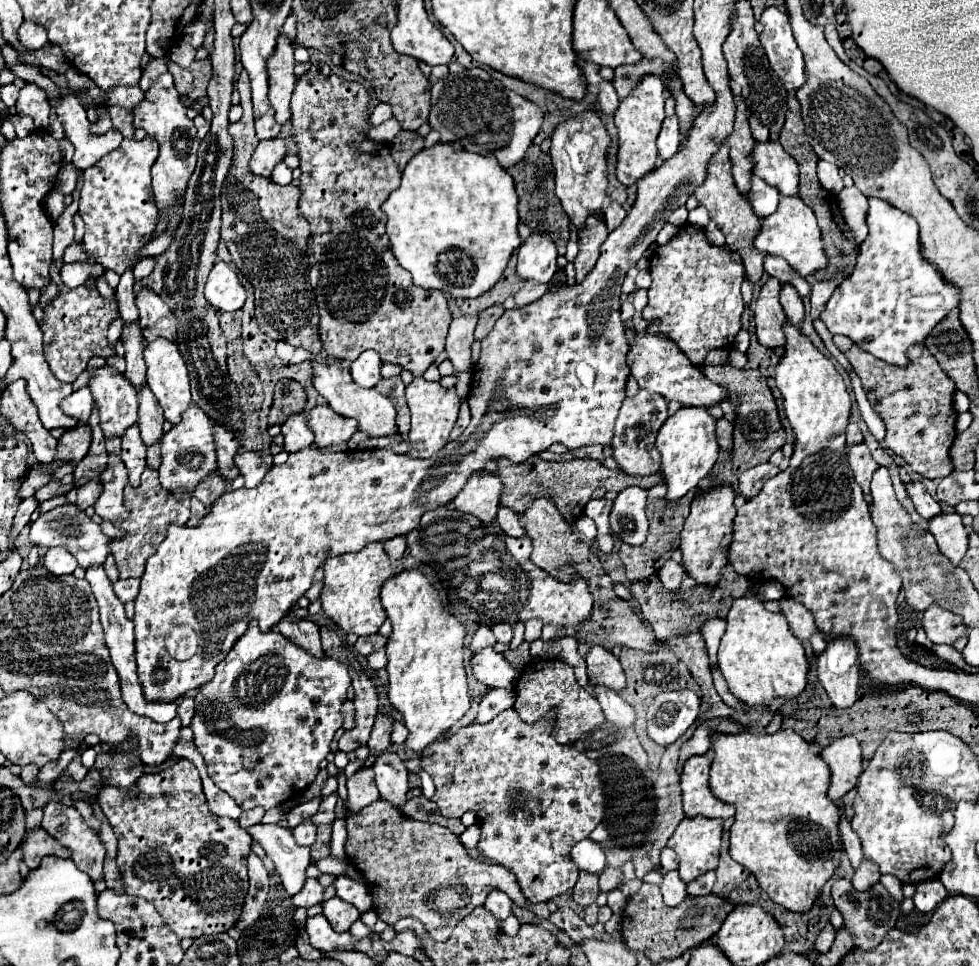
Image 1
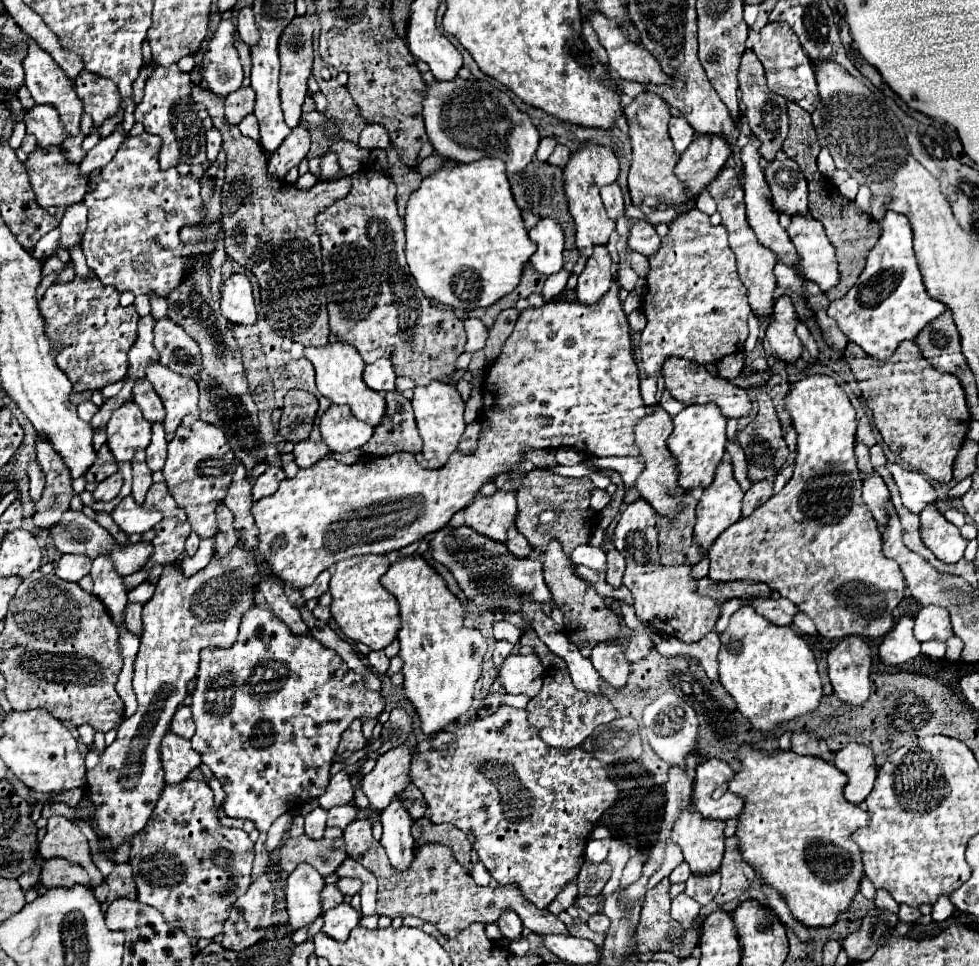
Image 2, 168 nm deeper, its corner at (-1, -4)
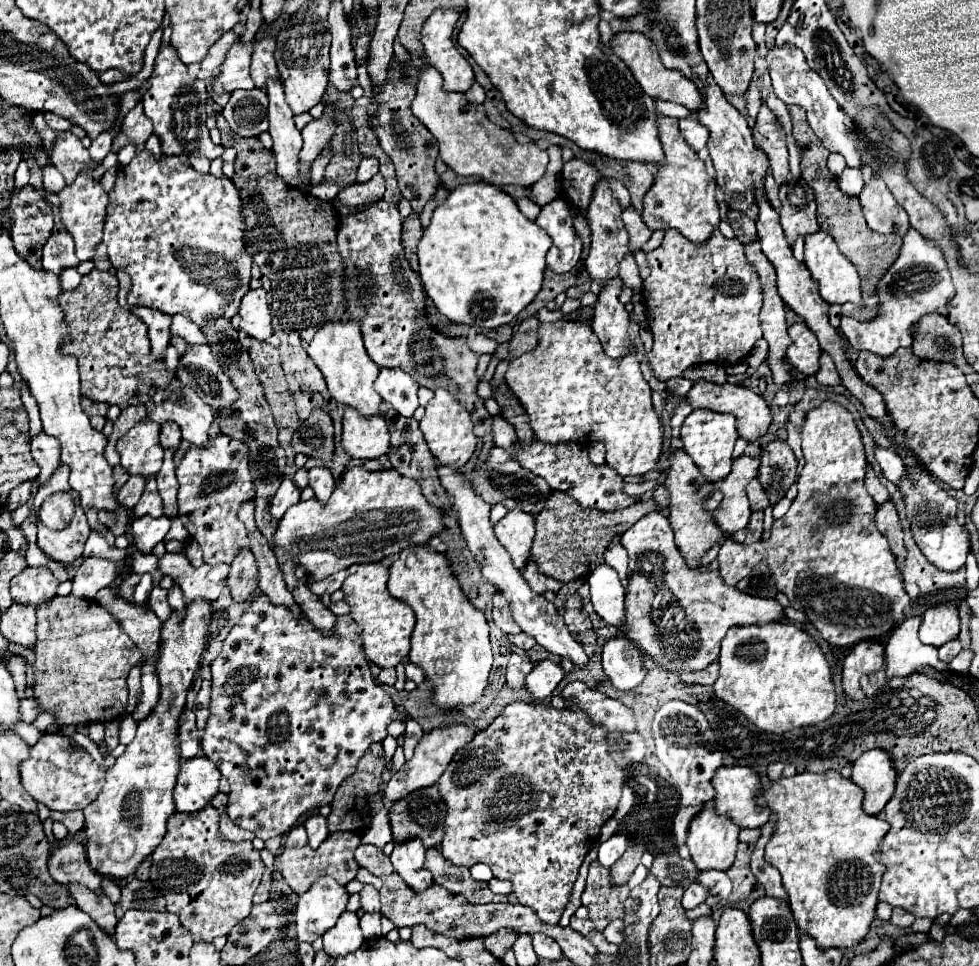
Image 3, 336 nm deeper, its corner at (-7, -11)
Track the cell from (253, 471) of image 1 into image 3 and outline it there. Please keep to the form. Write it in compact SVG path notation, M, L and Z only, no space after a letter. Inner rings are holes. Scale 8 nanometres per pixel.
M284 477L278 491L276 491L276 495L274 495L274 499L272 499L270 517L278 521L286 513L286 509L292 507L296 501L300 501L298 499L298 487L288 477Z

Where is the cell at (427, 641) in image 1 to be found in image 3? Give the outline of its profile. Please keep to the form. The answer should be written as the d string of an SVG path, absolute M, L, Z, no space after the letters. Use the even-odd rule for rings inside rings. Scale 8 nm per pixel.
M428 547L404 549L390 567L388 591L414 609L416 627L412 631L408 659L420 667L426 681L432 683L432 703L446 711L478 703L492 669L488 623L484 613L472 607L462 593L444 553Z

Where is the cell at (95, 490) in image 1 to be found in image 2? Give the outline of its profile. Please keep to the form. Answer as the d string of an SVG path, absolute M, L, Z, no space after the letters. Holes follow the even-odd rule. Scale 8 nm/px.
M116 472L116 474L112 474L110 478L106 478L106 480L102 480L102 482L98 484L98 488L94 490L94 498L96 498L98 502L110 502L112 498L118 496L122 484L124 484L122 474Z

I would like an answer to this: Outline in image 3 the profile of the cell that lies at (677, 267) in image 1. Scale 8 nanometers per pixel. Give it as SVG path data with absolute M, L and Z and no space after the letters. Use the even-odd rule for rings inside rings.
M716 227L704 243L692 243L678 229L668 229L660 247L646 253L650 275L644 279L642 297L646 303L646 321L654 335L654 347L648 353L650 367L658 381L668 381L672 377L682 377L682 373L698 363L716 363L722 367L736 365L744 361L758 339L762 339L762 329L758 323L758 313L762 307L762 289L752 265L744 257L742 243L732 237L726 239Z

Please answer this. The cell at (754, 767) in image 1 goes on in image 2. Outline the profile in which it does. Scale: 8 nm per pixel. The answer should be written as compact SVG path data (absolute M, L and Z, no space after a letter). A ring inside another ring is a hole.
M746 744L738 754L742 766L730 780L728 790L746 800L736 832L740 838L740 854L766 884L786 898L790 912L798 922L808 928L834 926L838 916L850 908L856 892L860 890L860 880L864 876L862 850L854 844L852 834L854 830L870 824L868 812L844 800L844 786L848 778L834 764L822 758L798 756L796 752L764 756L760 750L752 750Z

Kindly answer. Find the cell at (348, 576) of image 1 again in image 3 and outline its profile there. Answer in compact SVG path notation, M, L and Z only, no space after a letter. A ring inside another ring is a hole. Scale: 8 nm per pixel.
M366 563L358 565L354 573L350 573L344 583L344 601L350 605L352 619L362 627L360 641L366 657L378 667L396 667L402 659L406 659L410 651L410 635L414 629L414 611L394 597L390 597L386 589L388 567L382 563Z

